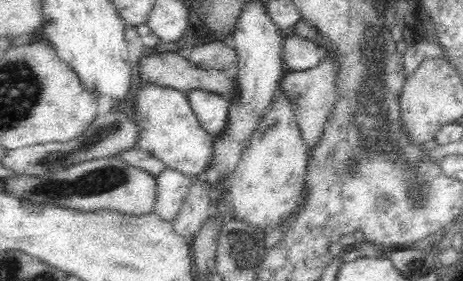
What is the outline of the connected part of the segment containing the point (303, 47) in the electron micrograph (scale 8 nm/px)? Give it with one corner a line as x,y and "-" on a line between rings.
288,35
282,45
282,59
285,70
304,71
320,63
323,50
312,41
300,35

